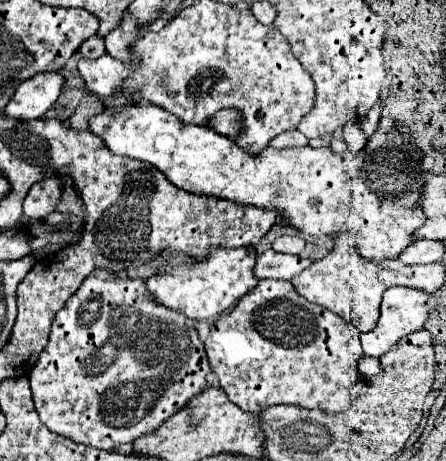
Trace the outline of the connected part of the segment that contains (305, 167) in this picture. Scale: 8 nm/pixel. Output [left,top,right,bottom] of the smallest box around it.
[90,104,424,262]

